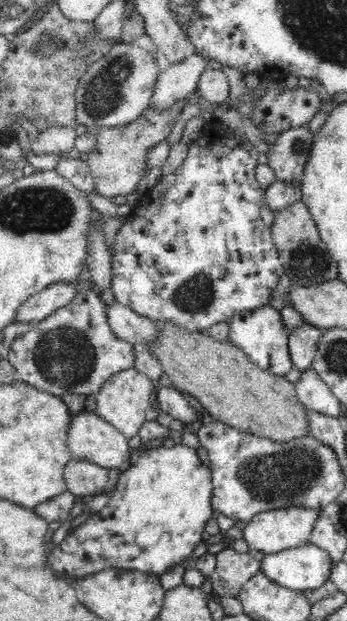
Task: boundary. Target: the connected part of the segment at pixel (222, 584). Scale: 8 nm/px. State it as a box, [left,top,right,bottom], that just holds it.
[209,546,260,597]

